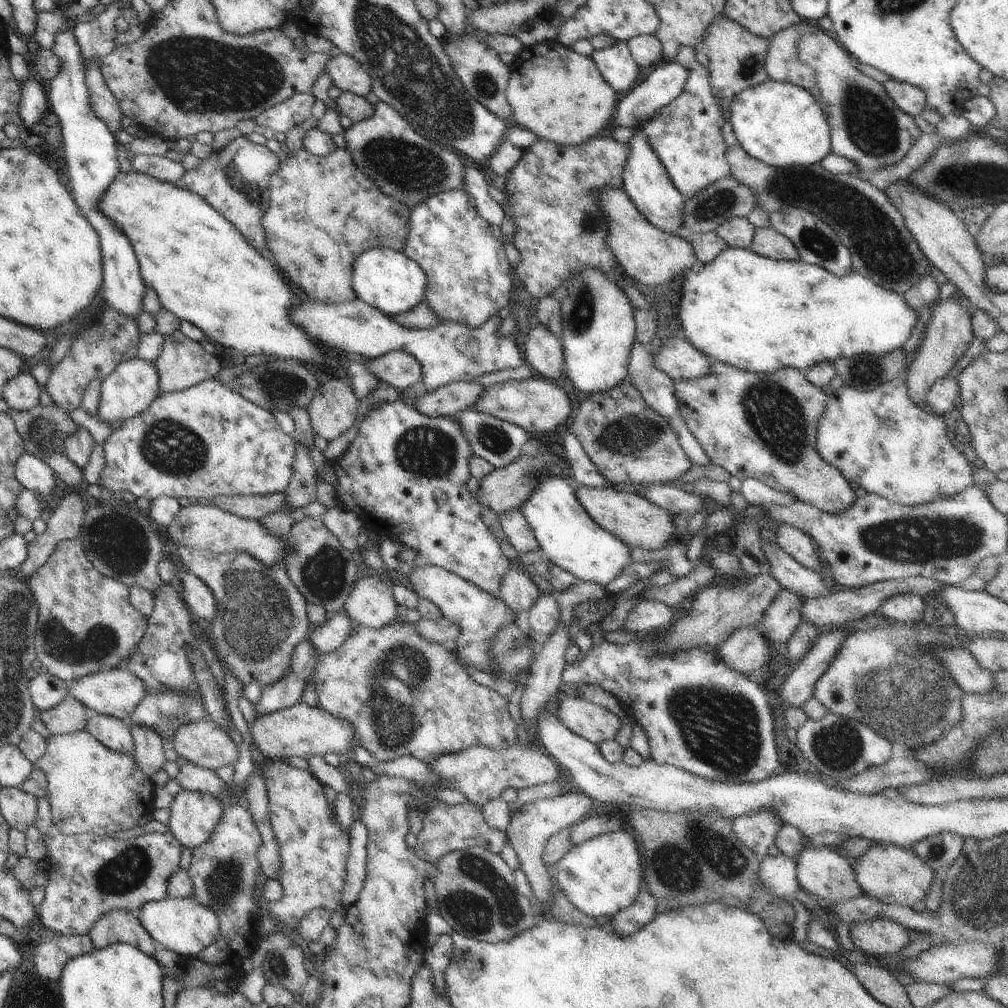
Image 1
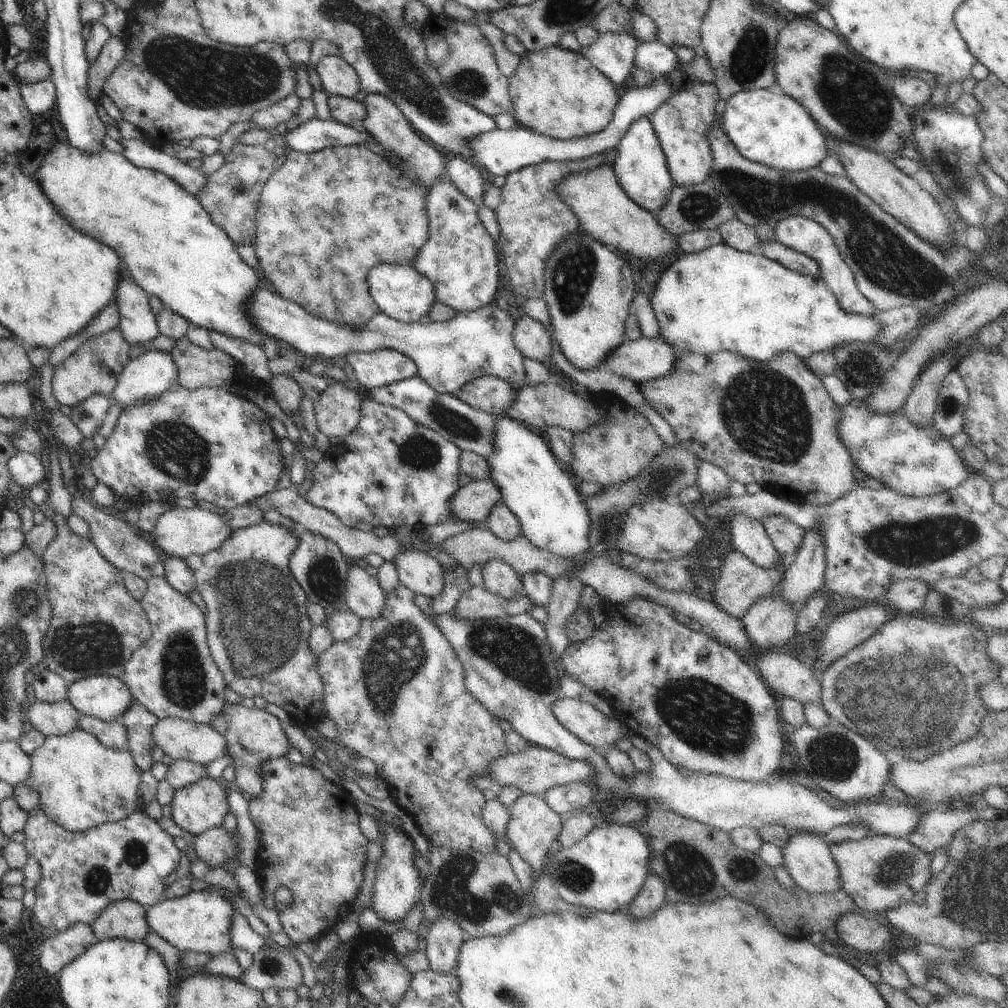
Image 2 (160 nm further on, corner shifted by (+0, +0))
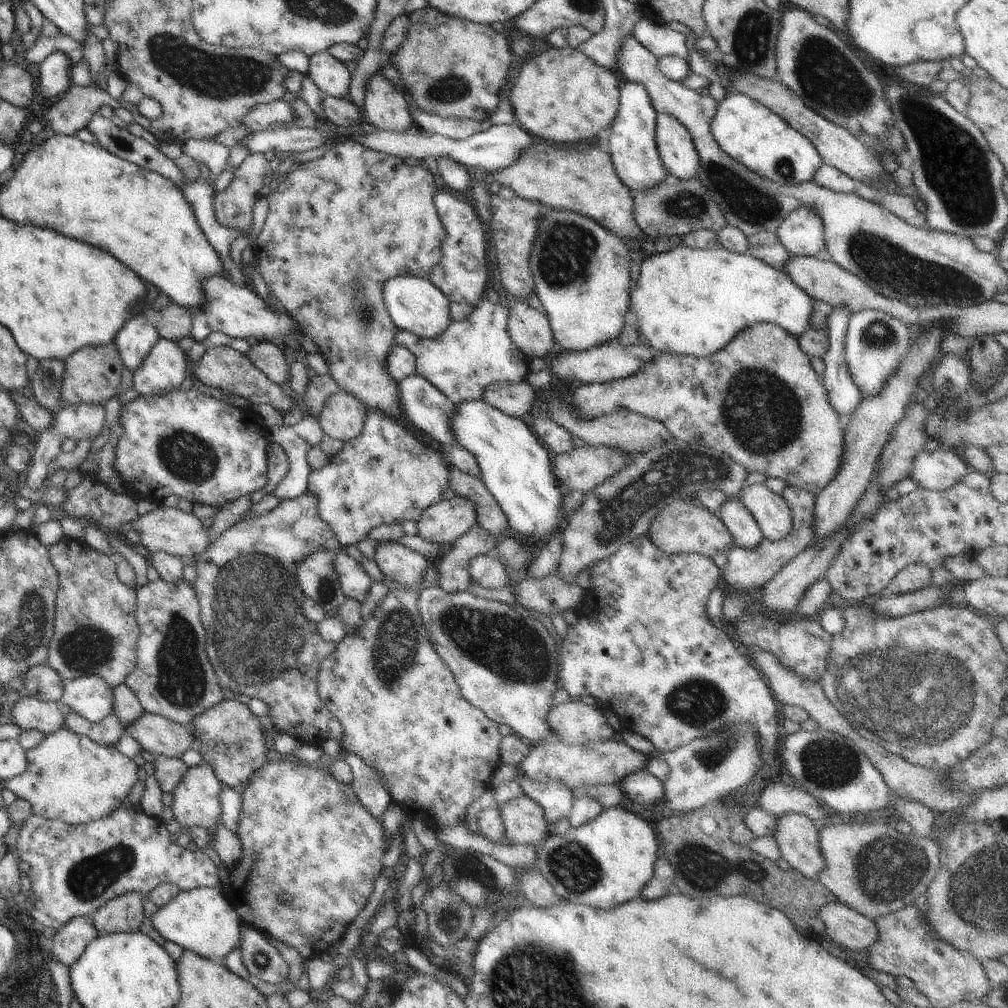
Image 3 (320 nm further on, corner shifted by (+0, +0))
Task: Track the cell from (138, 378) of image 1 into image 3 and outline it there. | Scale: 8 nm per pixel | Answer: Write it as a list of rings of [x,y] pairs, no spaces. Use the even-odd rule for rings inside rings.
[[[162,339],[152,347],[142,366],[133,374],[133,389],[136,389],[140,396],[166,395],[180,388],[186,378],[186,361],[188,352],[185,351],[177,341]]]

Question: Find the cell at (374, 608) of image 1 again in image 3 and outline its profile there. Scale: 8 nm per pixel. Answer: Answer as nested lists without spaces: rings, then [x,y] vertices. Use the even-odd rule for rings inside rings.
[[[342,549],[335,552],[333,567],[345,596],[363,602],[374,582],[360,562]]]

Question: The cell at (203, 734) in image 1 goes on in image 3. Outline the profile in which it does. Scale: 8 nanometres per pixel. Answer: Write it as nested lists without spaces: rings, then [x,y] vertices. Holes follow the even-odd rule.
[[[145,712],[125,729],[144,750],[151,754],[181,757],[190,748],[197,747],[190,728],[163,716]]]

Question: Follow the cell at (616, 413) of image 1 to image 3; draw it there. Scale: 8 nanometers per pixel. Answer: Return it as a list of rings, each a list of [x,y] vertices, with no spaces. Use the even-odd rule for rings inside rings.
[[[585,444],[583,448],[553,455],[553,475],[564,491],[581,490],[587,494],[631,460],[630,455],[612,447]]]

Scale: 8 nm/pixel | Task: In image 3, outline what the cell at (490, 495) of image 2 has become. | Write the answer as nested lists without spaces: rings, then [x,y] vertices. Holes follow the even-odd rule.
[[[453,496],[430,505],[417,520],[418,535],[437,545],[453,543],[476,523],[476,511],[469,498]]]

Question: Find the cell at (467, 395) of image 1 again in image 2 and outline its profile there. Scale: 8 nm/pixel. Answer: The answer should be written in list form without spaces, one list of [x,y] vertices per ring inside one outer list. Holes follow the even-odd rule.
[[[488,375],[473,380],[456,396],[472,408],[501,417],[515,403],[517,390],[504,379]]]

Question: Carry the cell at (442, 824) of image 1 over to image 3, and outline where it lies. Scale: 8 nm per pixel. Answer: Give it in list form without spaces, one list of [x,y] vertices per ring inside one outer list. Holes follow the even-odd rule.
[[[403,586],[401,589],[389,590],[364,626],[361,626],[356,633],[350,632],[348,636],[344,637],[339,642],[338,648],[322,661],[318,675],[318,692],[320,700],[324,701],[326,708],[343,726],[343,735],[340,740],[342,754],[358,755],[368,766],[374,767],[381,774],[385,787],[392,796],[392,801],[398,804],[411,818],[422,819],[434,830],[437,830],[440,826],[453,825],[461,819],[466,821],[465,814],[468,806],[474,800],[478,800],[485,790],[492,788],[490,780],[494,769],[501,762],[500,742],[503,736],[498,733],[498,724],[490,720],[482,710],[462,698],[452,671],[432,648],[427,630],[418,612],[419,594],[420,591],[416,587]]]

